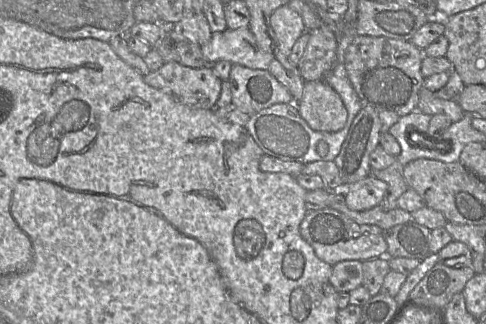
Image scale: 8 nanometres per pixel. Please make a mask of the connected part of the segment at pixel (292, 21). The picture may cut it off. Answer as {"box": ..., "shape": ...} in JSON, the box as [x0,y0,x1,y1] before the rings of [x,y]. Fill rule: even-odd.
{"box":[269,5,307,57],"shape":[[[284,5],[273,11],[269,19],[279,50],[289,57],[295,42],[307,31],[302,17],[288,5]]]}

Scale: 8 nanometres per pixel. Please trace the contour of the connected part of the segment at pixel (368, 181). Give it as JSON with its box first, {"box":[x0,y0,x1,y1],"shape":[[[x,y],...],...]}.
{"box":[343,174,387,211],"shape":[[[372,174],[343,188],[347,207],[354,211],[365,211],[383,202],[387,183]]]}

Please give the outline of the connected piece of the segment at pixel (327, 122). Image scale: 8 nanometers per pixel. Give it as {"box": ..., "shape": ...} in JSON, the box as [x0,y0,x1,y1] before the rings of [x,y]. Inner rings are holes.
{"box":[296,81,348,132],"shape":[[[325,81],[305,82],[296,106],[300,116],[314,131],[337,132],[347,121],[348,112],[341,97]]]}

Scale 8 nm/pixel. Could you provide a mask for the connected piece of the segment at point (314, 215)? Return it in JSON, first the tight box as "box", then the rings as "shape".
{"box":[300,207,387,266],"shape":[[[326,207],[307,211],[300,224],[302,238],[314,249],[316,256],[331,266],[345,260],[366,261],[387,256],[384,231],[376,225],[358,224],[345,214]]]}

